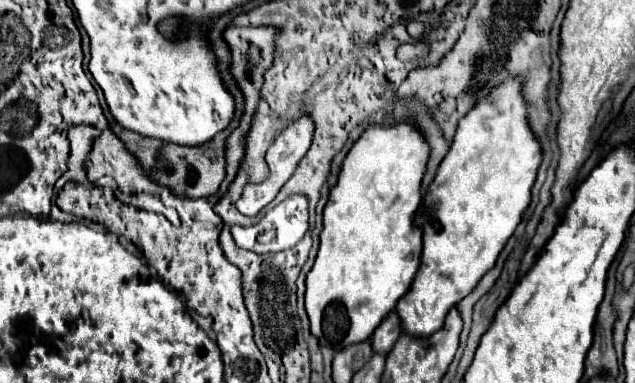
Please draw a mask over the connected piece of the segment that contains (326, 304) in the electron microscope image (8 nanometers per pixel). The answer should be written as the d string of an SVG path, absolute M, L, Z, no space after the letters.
M400 121L396 125L370 125L370 127L366 127L366 131L360 135L360 139L352 145L348 155L344 157L340 173L338 173L338 181L336 181L334 189L330 189L330 197L328 197L330 201L340 199L340 211L338 209L336 209L336 213L334 213L334 209L330 211L328 203L326 203L326 207L324 207L324 229L320 233L320 247L318 247L318 253L316 253L314 267L310 269L310 273L306 277L306 311L308 311L308 317L310 317L312 335L318 337L320 345L330 347L334 351L342 351L346 345L366 341L366 337L370 337L374 333L374 329L380 325L382 317L386 317L386 313L390 313L396 307L396 301L408 291L408 287L410 287L410 283L412 283L412 279L418 271L420 253L422 253L422 229L418 229L414 225L414 217L420 211L422 201L424 201L420 185L422 185L422 179L424 179L424 173L426 173L428 157L430 157L430 145L428 145L424 133L418 129L418 125L414 125L412 121Z

